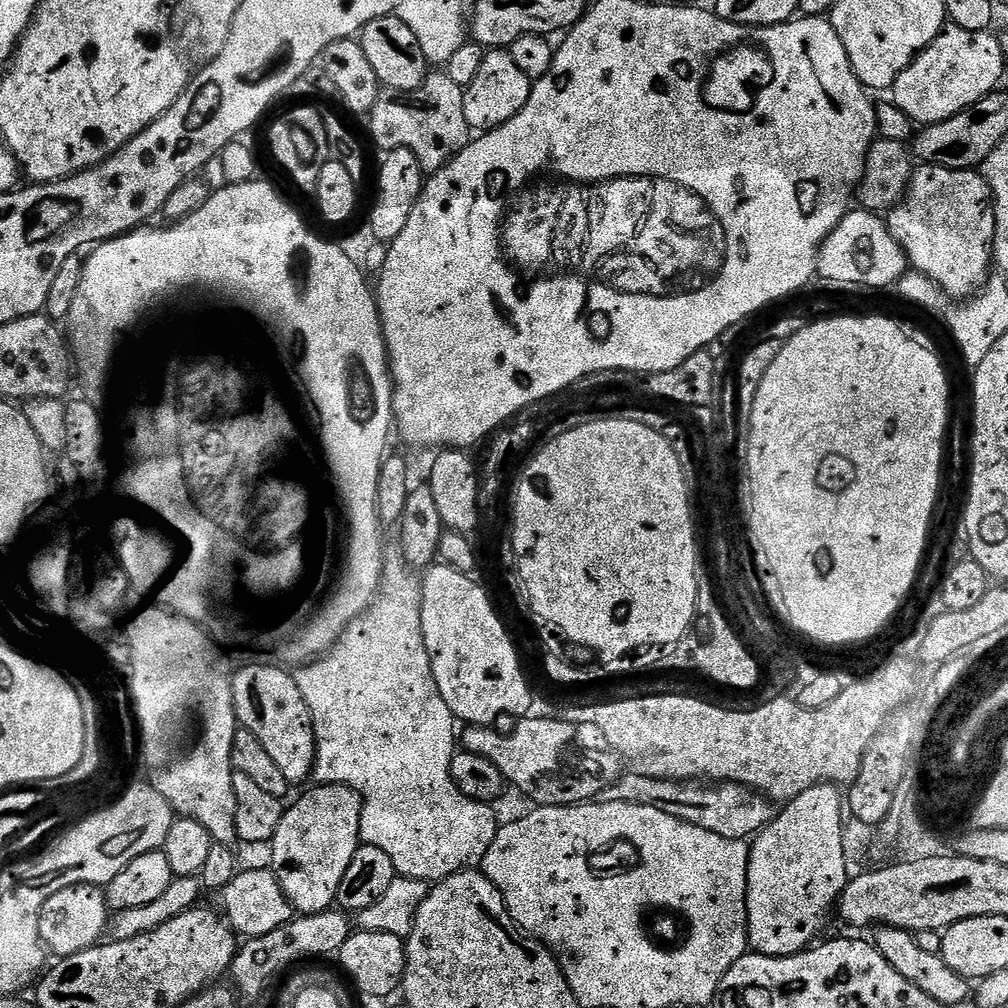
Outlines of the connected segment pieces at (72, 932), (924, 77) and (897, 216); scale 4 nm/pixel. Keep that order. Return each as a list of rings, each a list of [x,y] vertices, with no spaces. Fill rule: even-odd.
[[[79,884],[78,886],[66,886],[66,890],[58,890],[42,906],[40,911],[40,943],[44,945],[53,957],[63,958],[84,952],[87,948],[94,948],[105,939],[110,928],[110,909],[108,897],[103,887],[94,884]]]
[[[945,27],[938,38],[934,38],[934,42],[930,42],[930,46],[916,55],[914,62],[910,62],[902,74],[898,74],[890,90],[891,103],[896,104],[898,110],[905,112],[917,125],[927,126],[954,118],[954,114],[964,112],[997,91],[1004,76],[1006,57],[1002,54],[999,39],[992,35],[991,31]]]
[[[924,164],[917,167],[912,173],[912,181],[908,183],[908,191],[904,193],[904,199],[887,213],[886,223],[890,234],[894,234],[894,238],[900,244],[900,248],[908,255],[908,263],[913,269],[922,274],[926,274],[932,279],[944,295],[949,298],[971,298],[988,283],[990,279],[990,271],[994,264],[994,241],[996,238],[996,206],[992,202],[992,191],[988,185],[988,181],[984,179],[979,171],[969,170],[967,168],[943,168],[937,164]]]

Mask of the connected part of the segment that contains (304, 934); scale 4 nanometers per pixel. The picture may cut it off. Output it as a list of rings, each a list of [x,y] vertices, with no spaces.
[[[343,910],[300,914],[286,926],[270,930],[270,934],[245,939],[237,947],[230,969],[230,977],[232,976],[233,980],[231,983],[235,991],[243,999],[245,996],[248,1000],[256,1000],[267,990],[268,983],[279,972],[287,973],[305,962],[315,961],[312,960],[315,956],[335,957],[342,950],[342,946],[346,946],[346,938],[350,938],[354,931],[354,925],[348,920],[351,920],[349,913]]]

